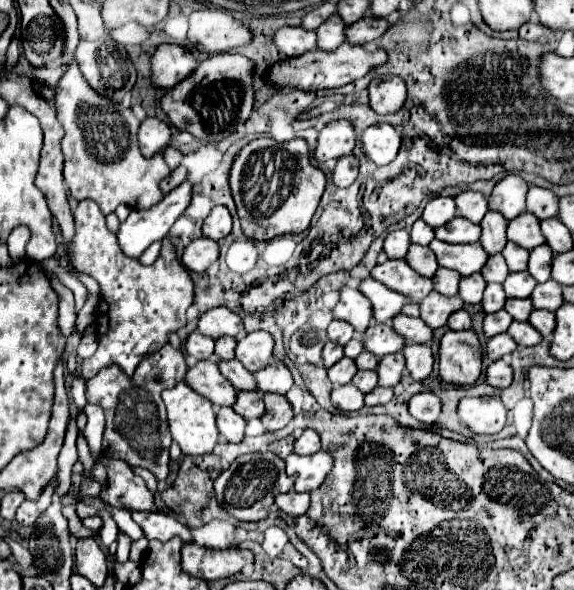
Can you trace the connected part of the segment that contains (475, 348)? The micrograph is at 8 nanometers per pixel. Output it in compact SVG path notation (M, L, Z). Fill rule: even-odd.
M447 331L439 347L439 375L445 383L471 385L481 375L481 343L475 331Z

